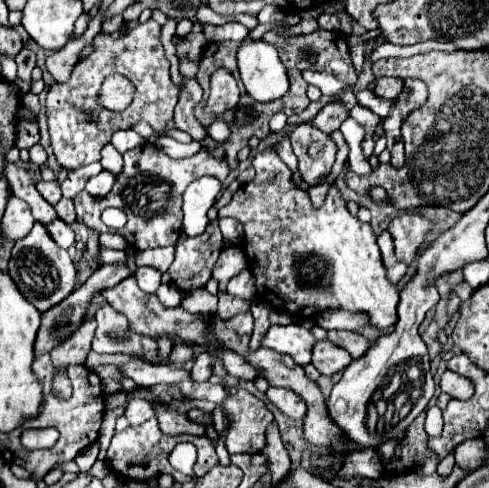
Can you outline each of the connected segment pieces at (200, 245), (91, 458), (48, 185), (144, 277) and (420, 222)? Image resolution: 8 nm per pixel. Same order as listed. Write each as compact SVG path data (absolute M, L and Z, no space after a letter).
M209 222L207 230L191 240L175 246L175 260L169 268L171 280L183 292L203 288L211 278L211 268L223 250L223 236L217 222Z
M93 442L89 448L85 448L83 452L77 454L75 462L77 462L77 466L81 468L81 472L85 472L85 470L89 470L89 468L95 464L95 458L97 458L97 456L99 456L99 442Z
M39 180L39 182L37 182L37 190L39 190L39 194L41 194L49 204L57 204L57 202L61 200L59 182L45 182L45 180Z
M149 266L137 268L135 278L139 282L139 288L149 292L149 294L153 294L159 288L159 284L161 284L161 272L155 270L155 268L149 268Z
M401 214L391 220L389 232L395 242L395 254L397 260L411 264L419 252L419 246L425 240L427 230L433 228L433 222L429 222L421 214Z

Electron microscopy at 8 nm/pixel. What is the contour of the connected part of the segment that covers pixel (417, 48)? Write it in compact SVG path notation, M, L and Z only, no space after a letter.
M428 40L425 42L419 42L414 45L400 46L389 42L380 45L370 56L366 57L365 61L369 58L375 62L382 58L389 57L411 57L419 53L424 53L432 50L440 50L445 52L453 52L459 50L451 42L439 42L438 40Z

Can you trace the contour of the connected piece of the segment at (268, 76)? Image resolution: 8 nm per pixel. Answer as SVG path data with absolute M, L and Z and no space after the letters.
M247 36L237 50L237 66L245 90L257 102L271 102L289 90L285 66L281 64L275 46L265 40Z

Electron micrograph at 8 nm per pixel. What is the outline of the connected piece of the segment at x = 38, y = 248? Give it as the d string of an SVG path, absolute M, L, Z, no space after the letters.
M35 224L33 230L13 246L13 254L9 260L9 276L17 284L19 292L39 310L47 312L61 300L65 300L77 288L77 270L67 254L67 250L59 248L43 224Z

